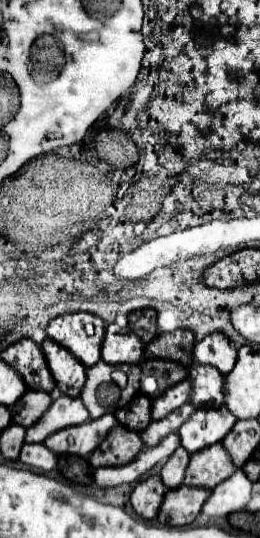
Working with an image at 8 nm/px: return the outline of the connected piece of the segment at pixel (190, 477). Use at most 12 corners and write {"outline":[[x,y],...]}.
{"outline":[[223,444],[191,456],[185,484],[213,490],[237,468]]}

